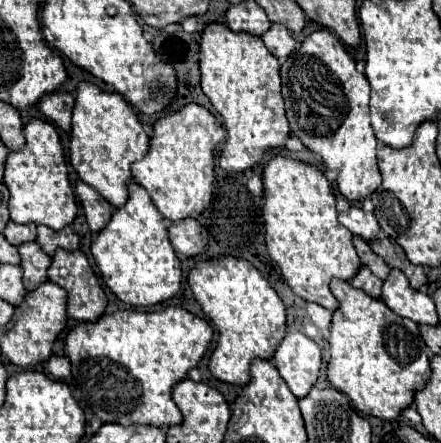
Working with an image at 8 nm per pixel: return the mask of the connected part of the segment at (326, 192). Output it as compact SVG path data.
M273 155L263 165L261 219L265 225L267 251L281 267L293 293L305 301L313 301L335 311L337 299L329 291L329 281L333 277L349 281L361 263L351 243L351 231L337 221L335 197L327 177L315 165Z

